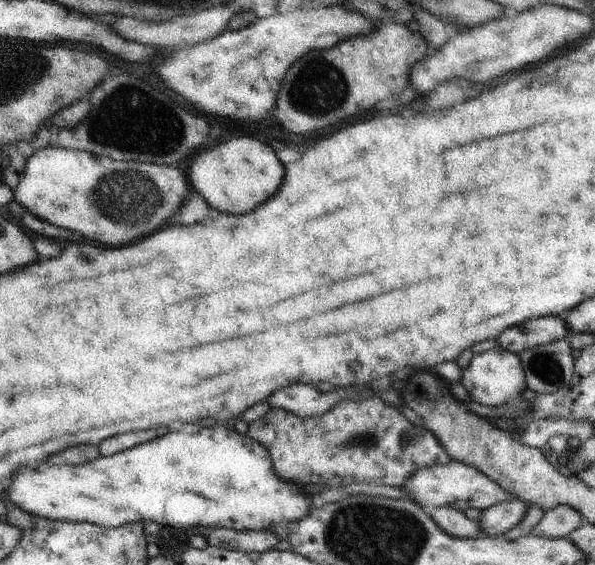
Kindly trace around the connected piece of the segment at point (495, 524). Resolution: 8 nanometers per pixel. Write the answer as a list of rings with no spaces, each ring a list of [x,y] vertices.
[[[519,499],[503,502],[481,511],[482,516],[478,522],[488,536],[501,536],[523,521],[529,506],[530,504]]]

